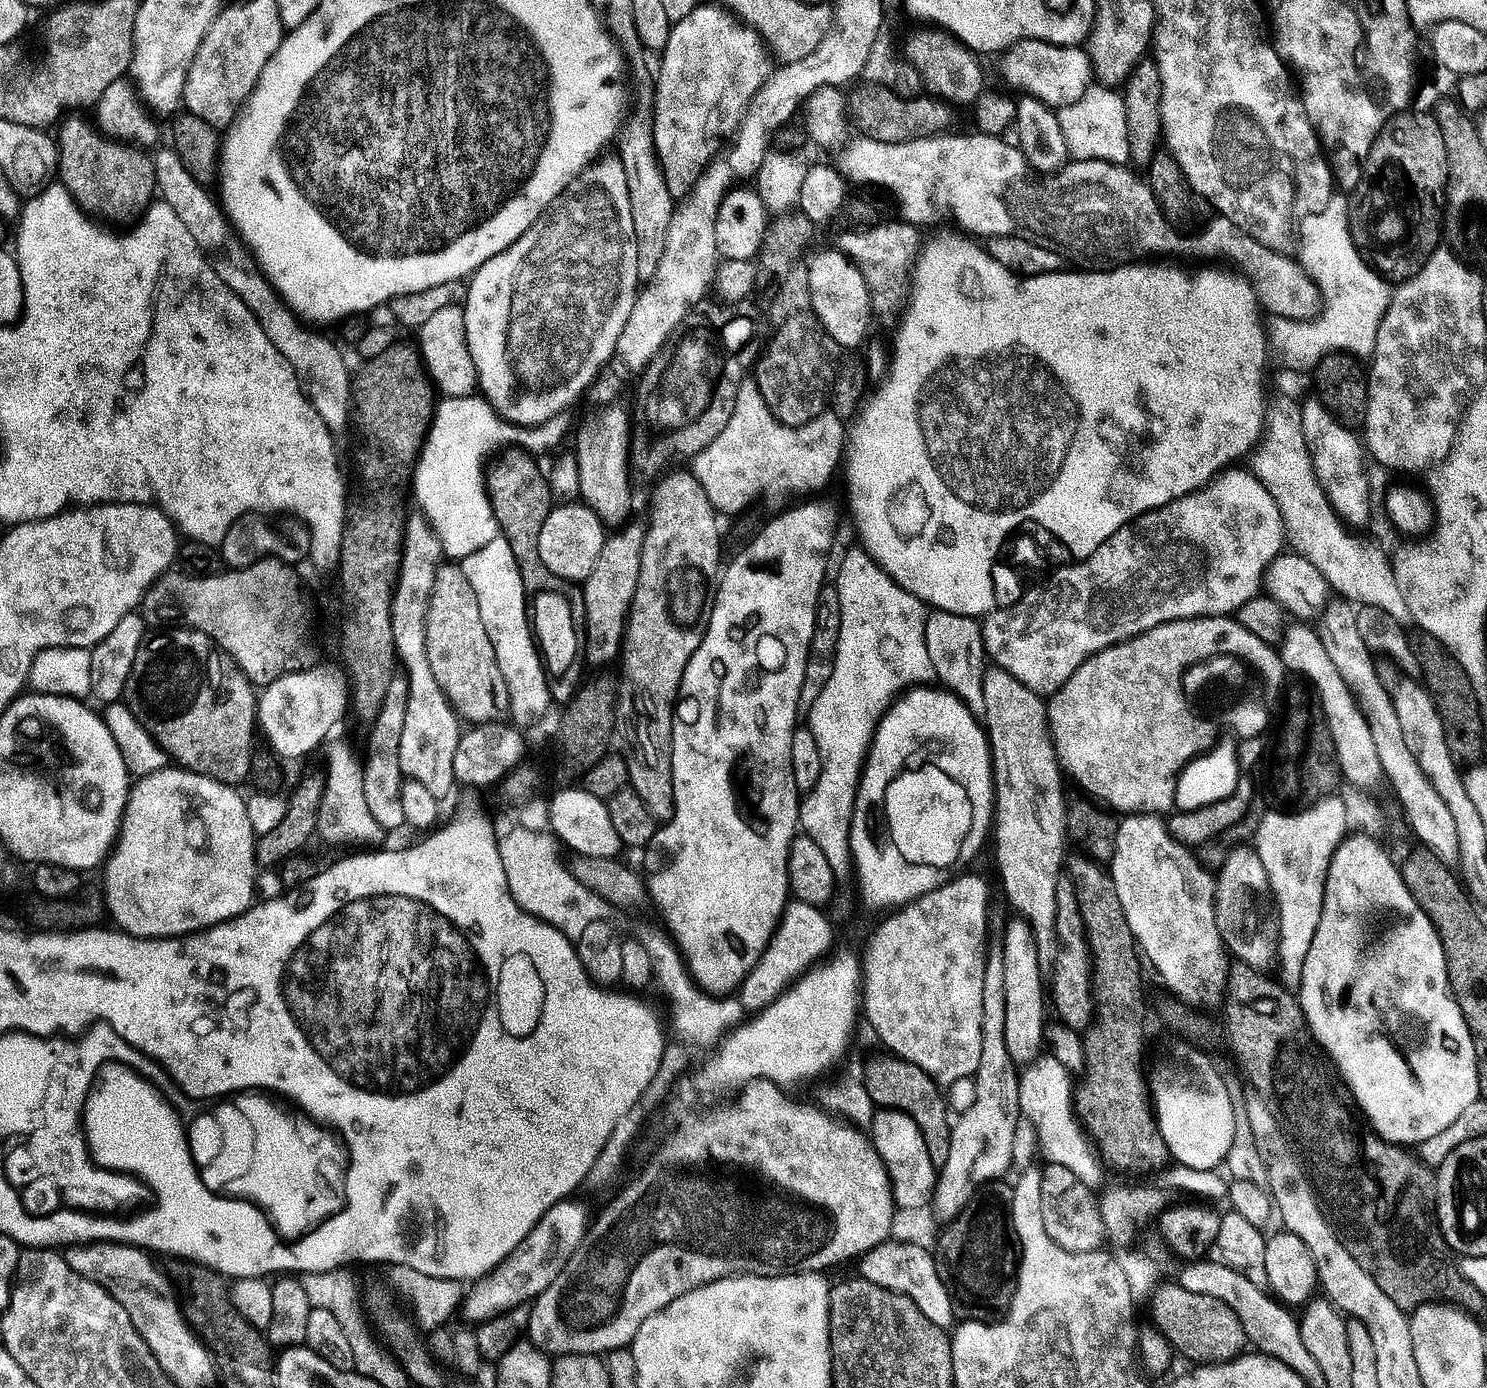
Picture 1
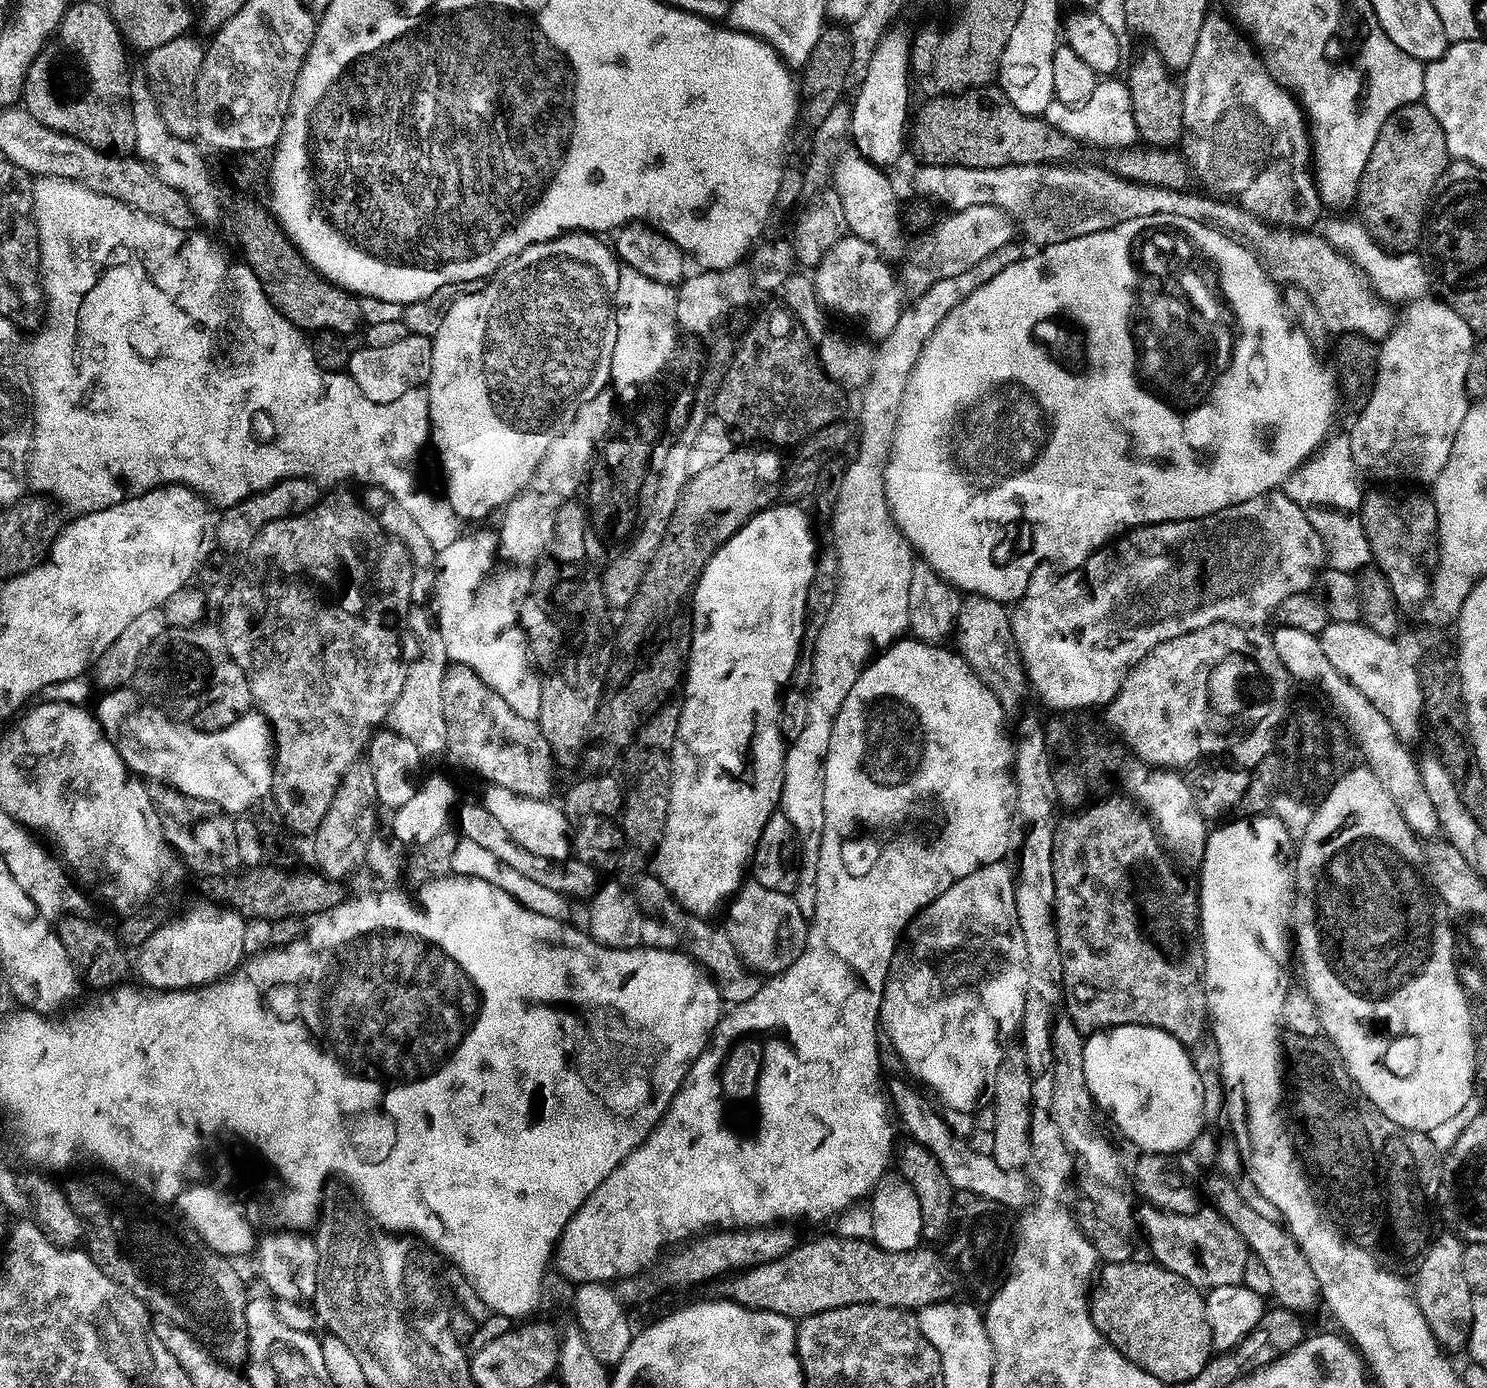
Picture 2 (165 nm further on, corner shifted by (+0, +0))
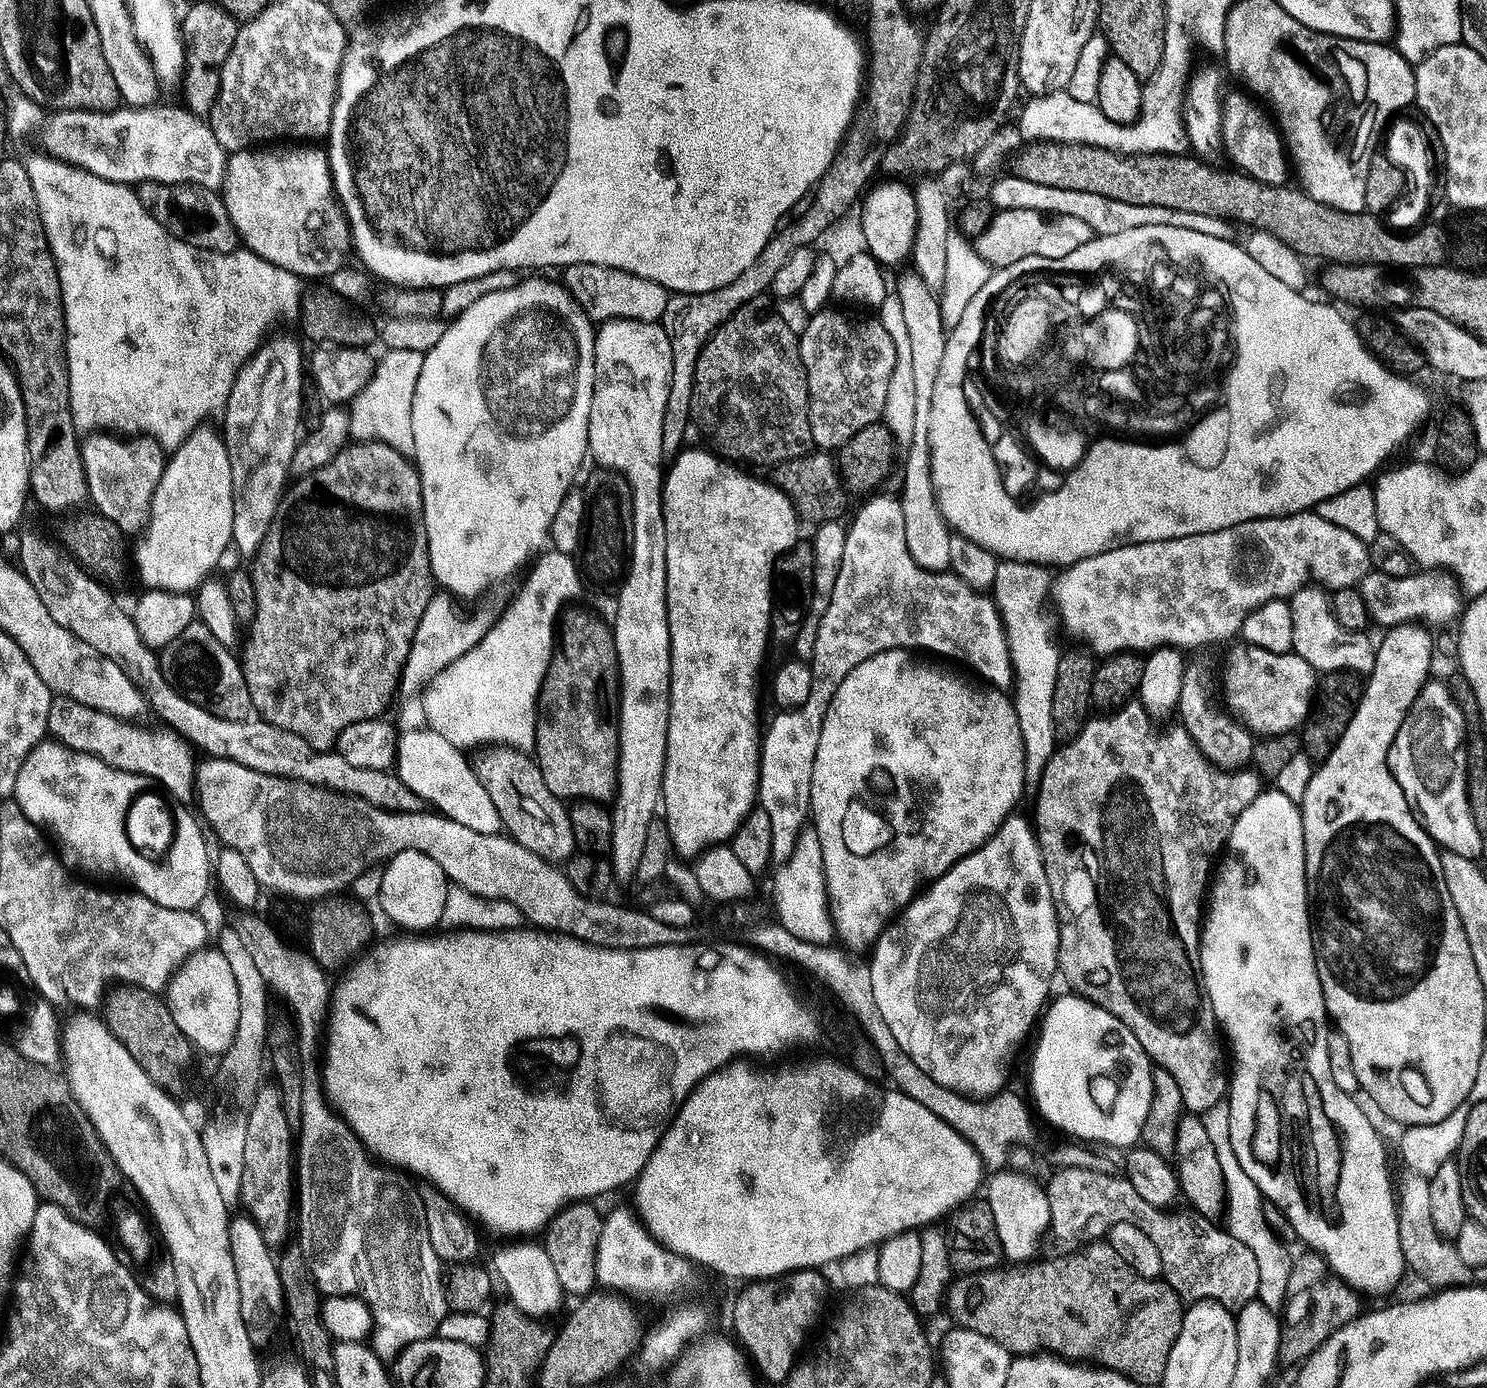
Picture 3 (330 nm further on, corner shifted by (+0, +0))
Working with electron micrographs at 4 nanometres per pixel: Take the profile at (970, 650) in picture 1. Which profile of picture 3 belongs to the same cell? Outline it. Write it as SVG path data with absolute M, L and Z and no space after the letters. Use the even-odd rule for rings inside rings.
M919 273L906 275L898 284L896 298L900 301L907 334L910 336L913 355L914 386L917 404L914 409L914 437L907 449L906 470L904 472L904 492L900 494L903 514L906 518L906 544L911 557L927 572L947 572L951 569L950 542L953 533L941 514L937 502L936 487L933 484L932 443L930 428L933 425L934 391L941 374L942 361L948 345L946 322L941 317L941 306L937 295L930 291Z

